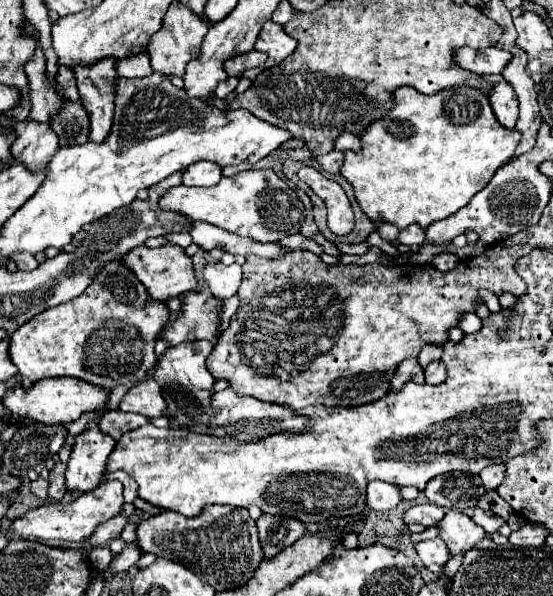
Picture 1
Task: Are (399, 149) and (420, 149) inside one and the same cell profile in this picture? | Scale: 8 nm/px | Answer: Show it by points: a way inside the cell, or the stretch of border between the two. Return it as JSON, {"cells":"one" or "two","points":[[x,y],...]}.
{"cells":"one","points":[[410,152]]}

